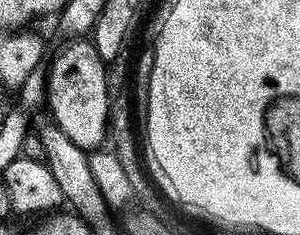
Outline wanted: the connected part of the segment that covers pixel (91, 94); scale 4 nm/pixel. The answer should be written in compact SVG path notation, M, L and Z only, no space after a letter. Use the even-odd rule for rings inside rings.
M83 38L67 43L67 48L50 64L50 72L45 73L48 108L53 123L57 124L72 142L82 145L87 150L99 147L102 139L108 136L110 101L112 91L106 85L107 61L100 58L89 39Z

